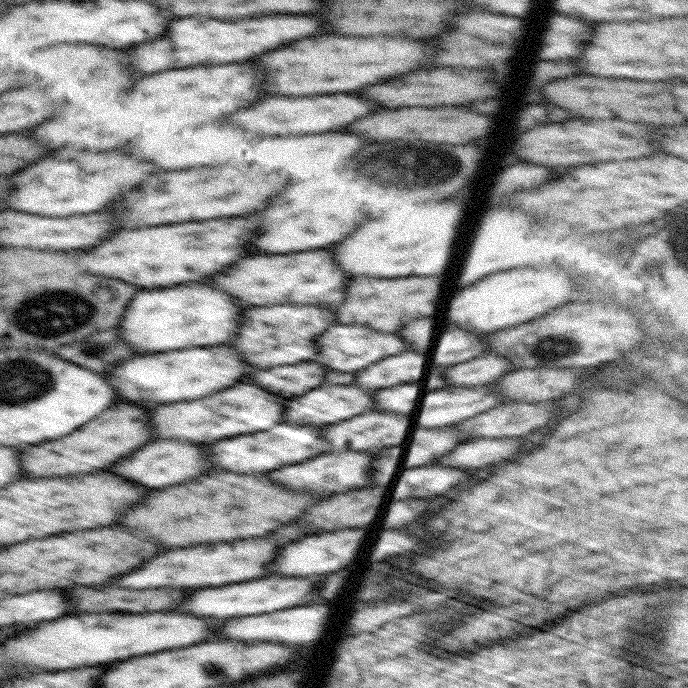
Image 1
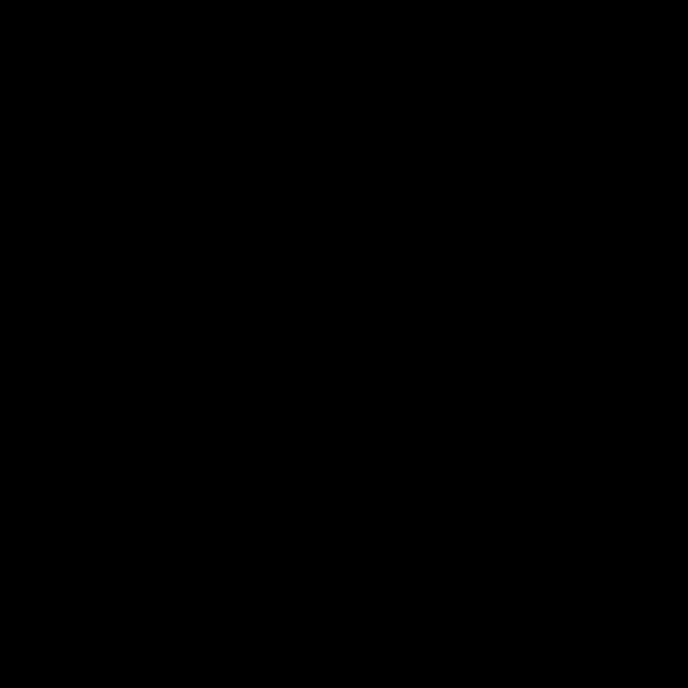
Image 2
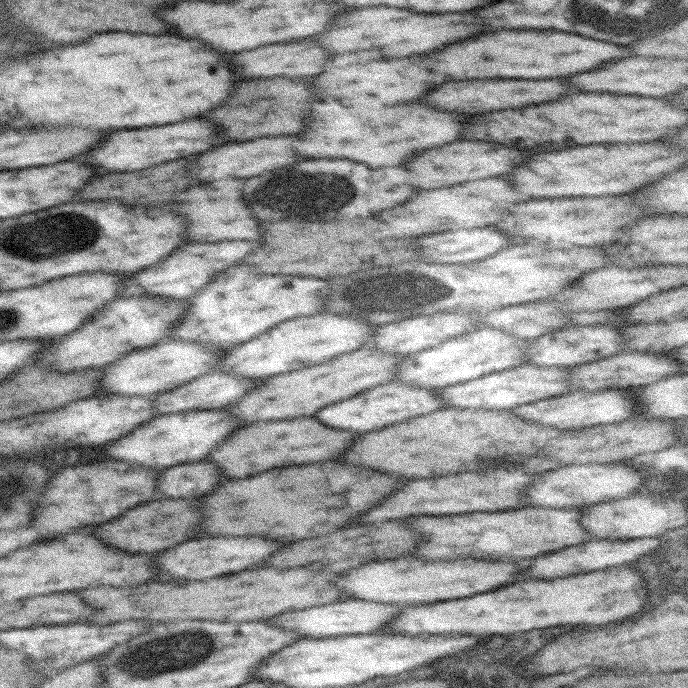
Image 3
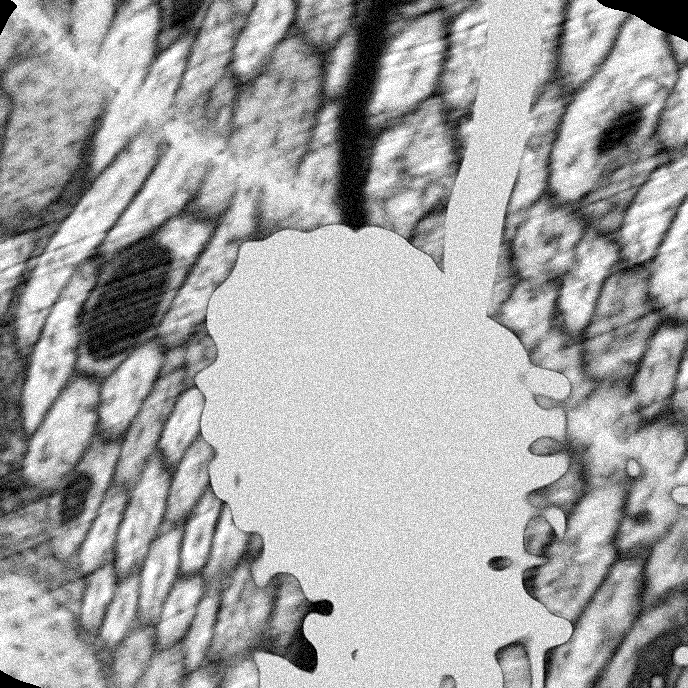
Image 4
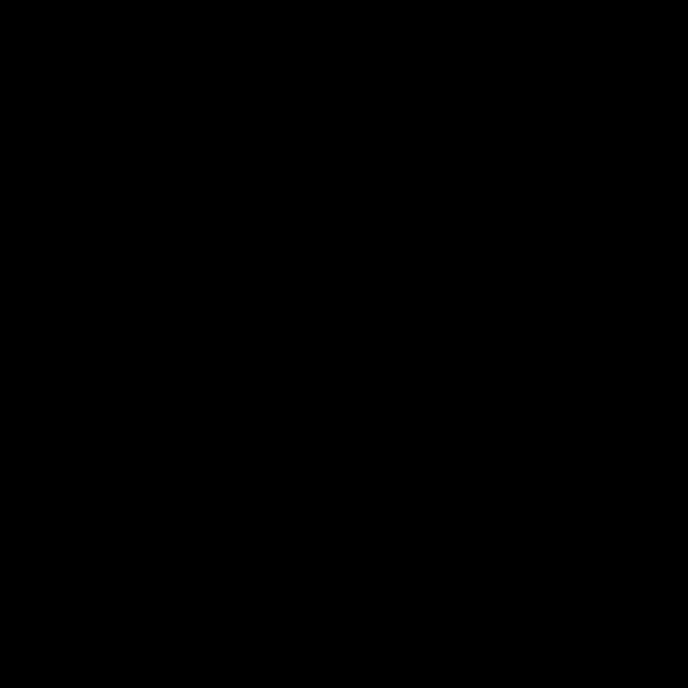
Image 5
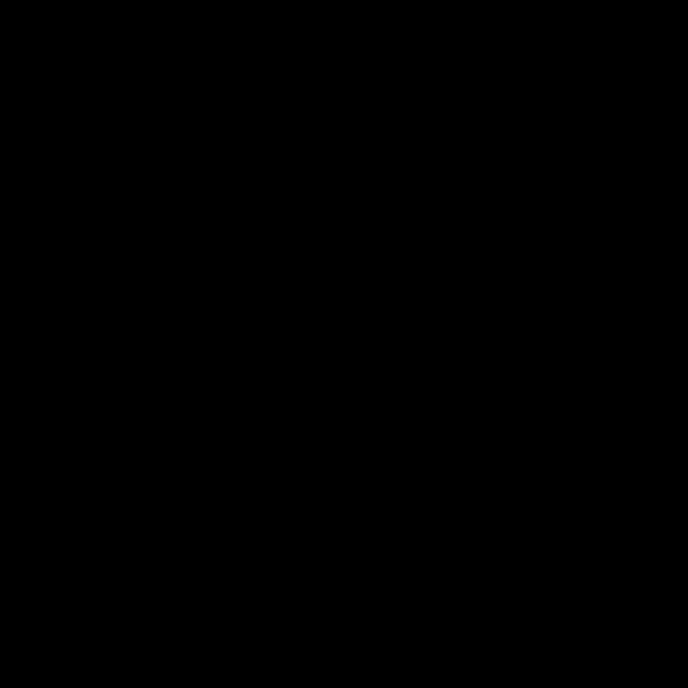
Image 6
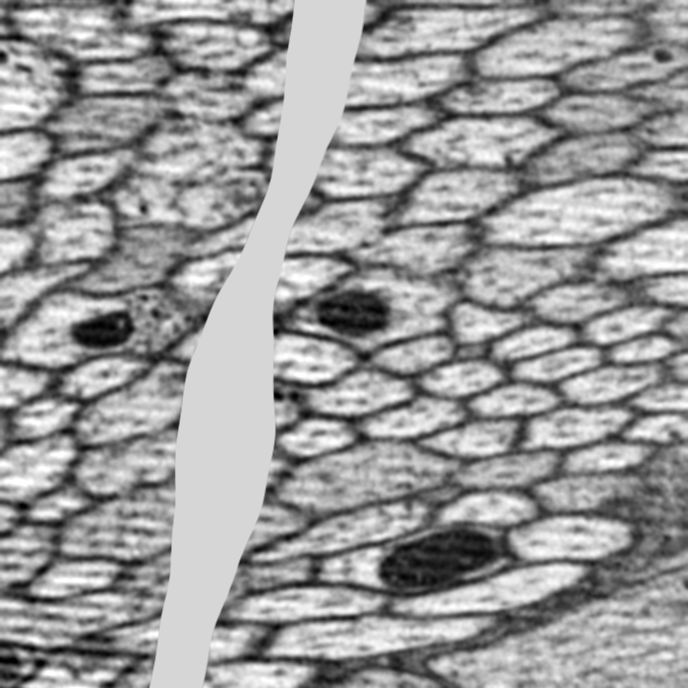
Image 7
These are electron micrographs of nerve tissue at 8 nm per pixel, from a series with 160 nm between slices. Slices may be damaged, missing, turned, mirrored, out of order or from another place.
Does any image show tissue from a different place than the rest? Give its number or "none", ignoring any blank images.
none

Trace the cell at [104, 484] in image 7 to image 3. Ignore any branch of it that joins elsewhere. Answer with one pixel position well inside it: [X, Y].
[258, 449]

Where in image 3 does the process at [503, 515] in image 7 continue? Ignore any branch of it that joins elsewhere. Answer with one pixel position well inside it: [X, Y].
[570, 487]

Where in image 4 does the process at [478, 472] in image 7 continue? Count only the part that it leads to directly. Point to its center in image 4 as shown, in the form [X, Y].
[144, 433]

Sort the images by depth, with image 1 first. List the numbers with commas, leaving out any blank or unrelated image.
1, 7, 4, 3

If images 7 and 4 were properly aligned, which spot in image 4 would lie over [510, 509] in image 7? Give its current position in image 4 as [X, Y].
[135, 366]

